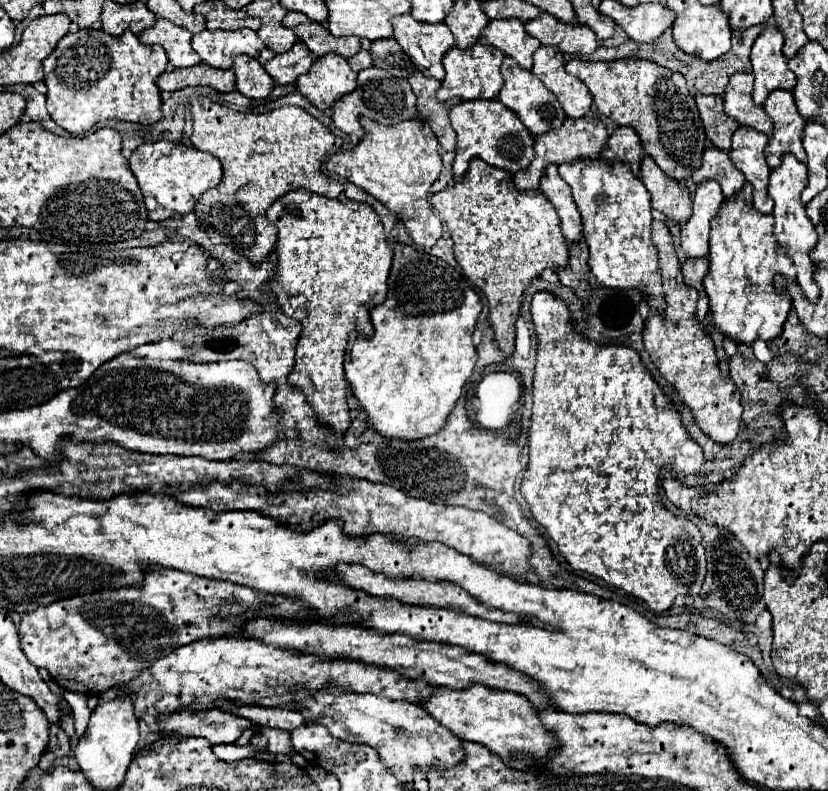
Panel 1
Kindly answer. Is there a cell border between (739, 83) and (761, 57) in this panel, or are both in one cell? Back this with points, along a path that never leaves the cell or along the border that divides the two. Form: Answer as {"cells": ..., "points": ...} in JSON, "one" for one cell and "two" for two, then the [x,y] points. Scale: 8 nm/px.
{"cells":"two","points":[[751,73],[753,73],[753,77],[755,78],[754,89],[752,94],[753,101],[758,106],[763,106]]}

